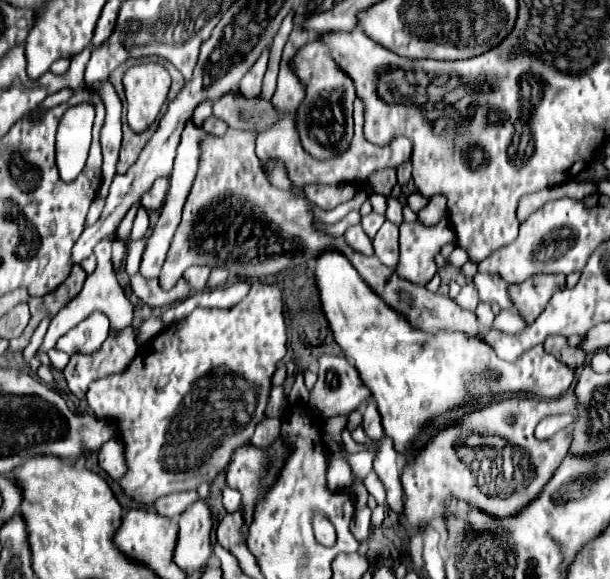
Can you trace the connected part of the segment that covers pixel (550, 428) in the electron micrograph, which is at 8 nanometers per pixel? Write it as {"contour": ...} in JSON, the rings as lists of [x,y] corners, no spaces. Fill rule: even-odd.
{"contour":[[[562,414],[555,416],[565,416],[565,418],[559,418],[559,422],[557,422],[557,418],[545,418],[535,428],[534,434],[535,436],[537,436],[537,439],[549,439],[550,436],[553,436],[557,432],[567,428],[569,424],[573,424],[573,416],[570,414]]]}

